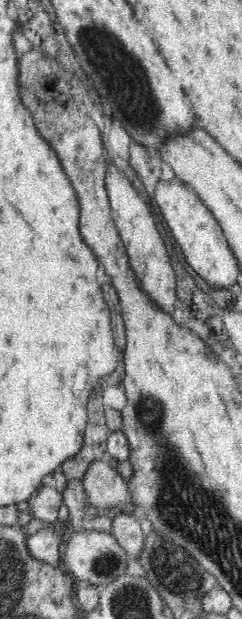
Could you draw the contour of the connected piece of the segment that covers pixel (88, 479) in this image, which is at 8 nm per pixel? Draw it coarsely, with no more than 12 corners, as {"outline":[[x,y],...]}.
{"outline":[[107,460],[81,479],[91,510],[118,510],[128,481]]}

